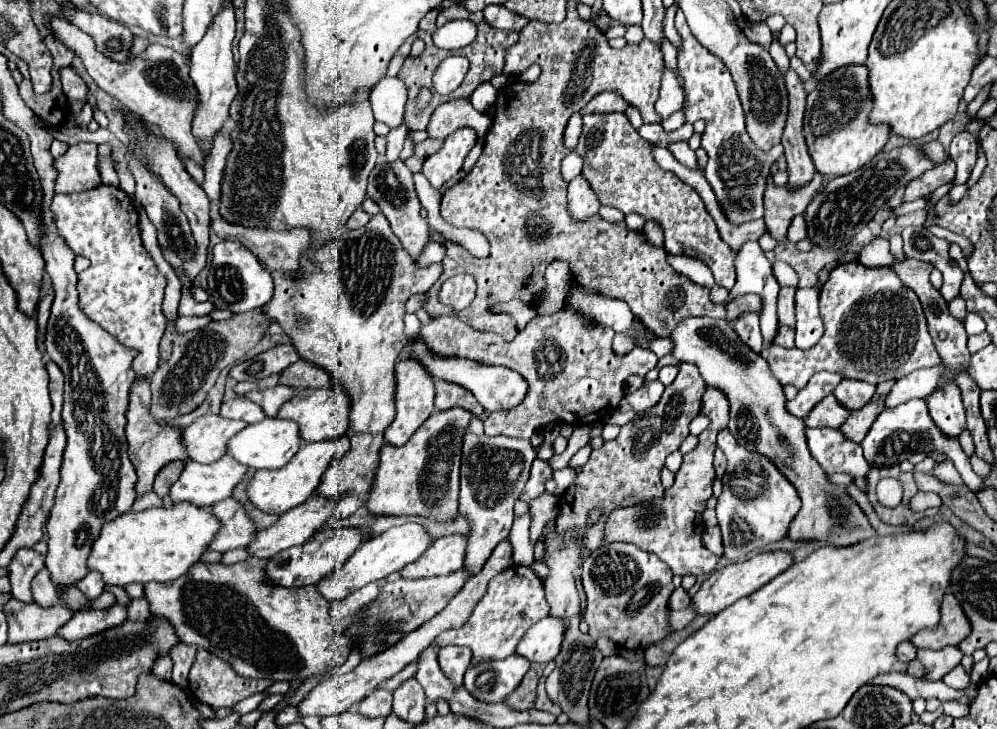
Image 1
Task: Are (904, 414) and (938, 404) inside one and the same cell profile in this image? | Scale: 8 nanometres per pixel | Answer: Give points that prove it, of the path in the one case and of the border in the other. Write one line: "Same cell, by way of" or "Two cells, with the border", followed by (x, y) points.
Two cells, with the border (926, 400), (932, 422), (941, 430), (941, 433), (946, 435), (946, 438), (958, 438)

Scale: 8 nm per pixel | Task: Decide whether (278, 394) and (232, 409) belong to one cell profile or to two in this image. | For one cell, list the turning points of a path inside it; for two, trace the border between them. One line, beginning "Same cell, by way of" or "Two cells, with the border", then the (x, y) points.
Two cells, with the border (244, 396), (247, 399), (249, 399), (250, 402), (256, 403), (256, 406), (259, 406), (260, 410), (263, 410), (266, 416)

